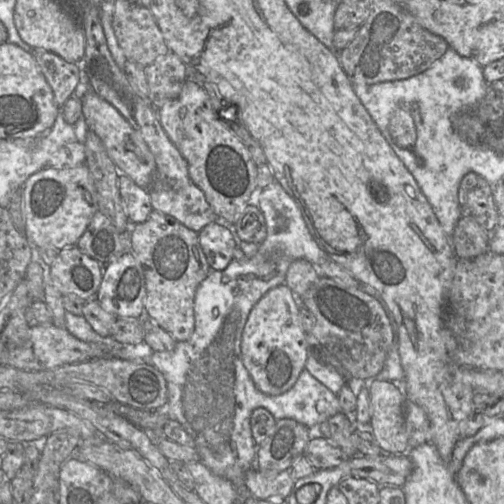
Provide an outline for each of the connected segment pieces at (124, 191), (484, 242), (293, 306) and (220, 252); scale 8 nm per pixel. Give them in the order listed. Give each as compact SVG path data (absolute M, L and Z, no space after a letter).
M124 174L120 175L118 187L130 224L135 225L146 221L153 211L148 190L138 186Z
M462 214L450 236L456 256L470 259L490 250L490 233L473 217Z
M286 284L270 289L251 309L242 334L241 354L244 366L261 392L272 396L280 395L296 383L305 369L309 345L302 327L298 297Z
M216 222L210 223L198 233L199 243L211 270L224 270L233 260L234 250L242 240L237 238L233 228Z

